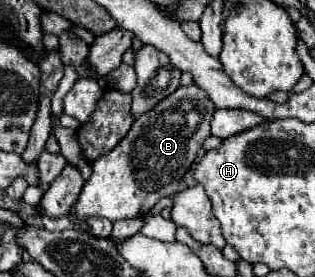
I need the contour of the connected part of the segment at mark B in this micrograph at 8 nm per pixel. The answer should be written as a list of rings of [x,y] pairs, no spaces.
[[[196,83],[180,85],[172,95],[164,97],[154,109],[140,115],[128,135],[106,155],[92,163],[92,177],[72,207],[70,217],[82,219],[100,215],[110,221],[148,215],[158,199],[174,195],[186,171],[198,157],[204,141],[210,137],[210,121],[216,111],[206,91]]]

